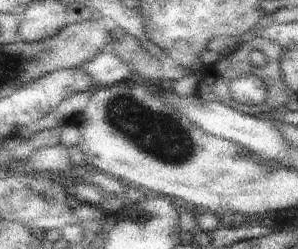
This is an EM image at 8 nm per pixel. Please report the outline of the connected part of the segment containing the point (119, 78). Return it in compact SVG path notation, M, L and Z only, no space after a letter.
M114 48L100 51L94 59L87 62L82 71L93 80L93 89L118 85L133 79L131 66L117 56Z

